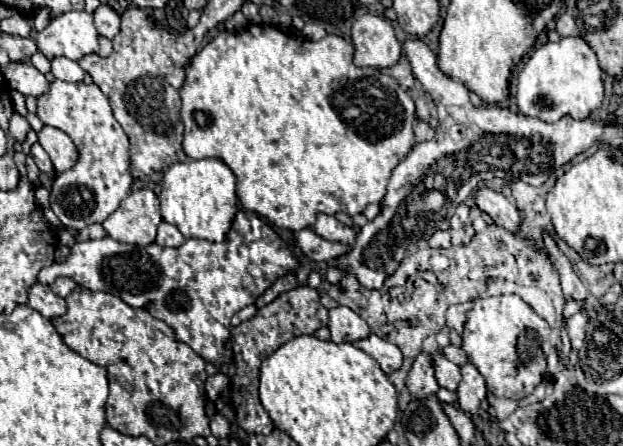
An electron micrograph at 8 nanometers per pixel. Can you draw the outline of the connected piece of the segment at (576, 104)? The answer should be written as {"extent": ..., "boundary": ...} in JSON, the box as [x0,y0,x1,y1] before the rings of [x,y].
{"extent":[517,38,603,122],"boundary":[[[561,38],[559,42],[543,44],[529,56],[525,68],[519,74],[517,106],[525,116],[533,116],[543,122],[557,122],[563,116],[585,120],[591,116],[593,110],[601,106],[601,102],[603,102],[603,70],[597,64],[595,52],[581,38]]]}

